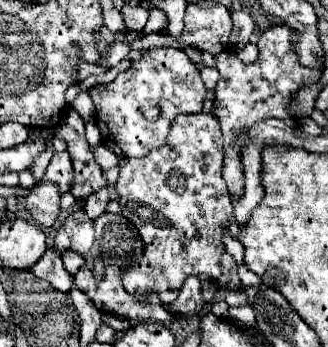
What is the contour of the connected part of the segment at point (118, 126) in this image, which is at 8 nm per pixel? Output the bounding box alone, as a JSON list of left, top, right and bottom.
[90,47,206,157]

